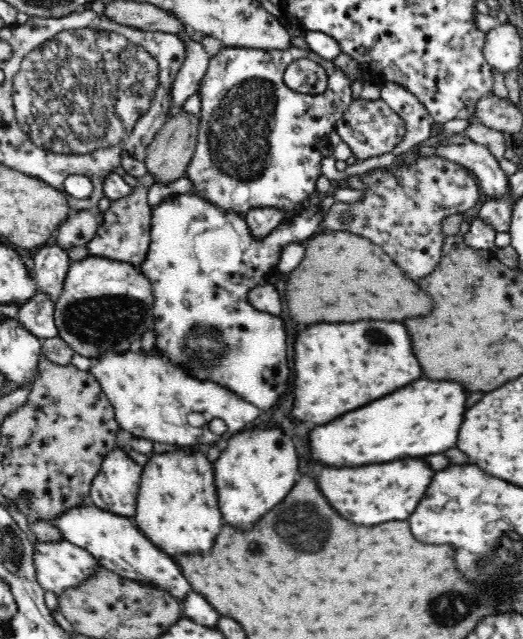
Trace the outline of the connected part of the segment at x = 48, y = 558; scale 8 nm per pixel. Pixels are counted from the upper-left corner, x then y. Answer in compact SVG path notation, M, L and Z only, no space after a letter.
M69 541L33 543L33 561L38 584L59 595L93 577L100 568L97 558Z

